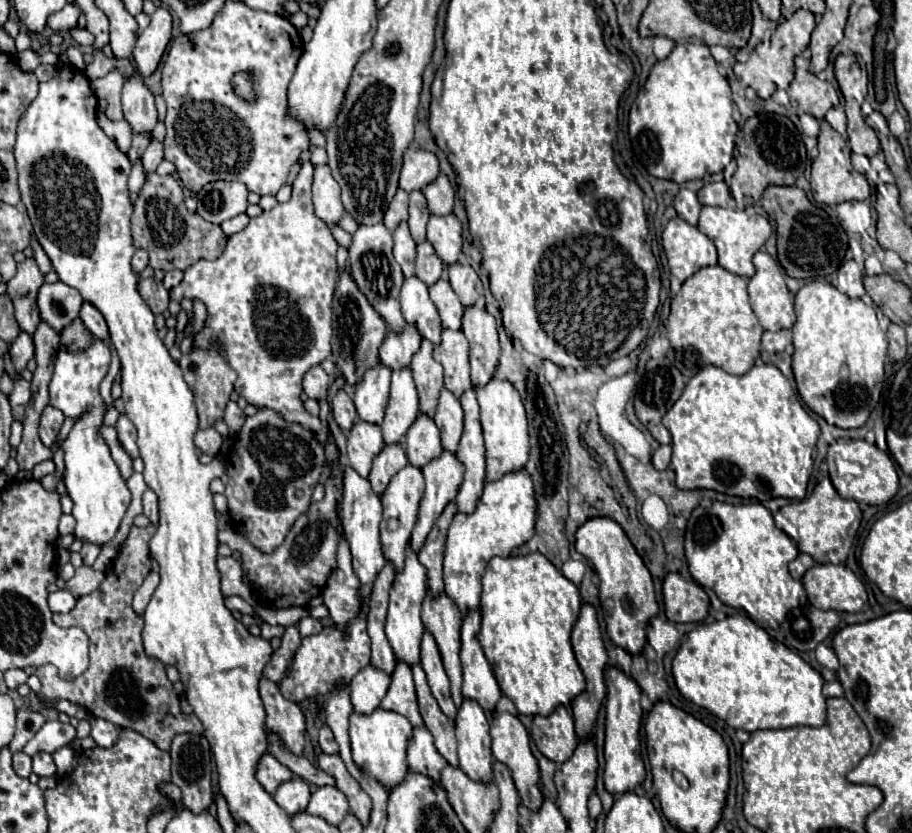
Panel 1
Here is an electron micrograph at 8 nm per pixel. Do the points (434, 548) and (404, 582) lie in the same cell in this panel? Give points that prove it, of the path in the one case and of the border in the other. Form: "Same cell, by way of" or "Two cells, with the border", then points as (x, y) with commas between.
Two cells, with the border (417, 553), (420, 564), (423, 564), (424, 568), (426, 568), (427, 570), (427, 587), (429, 593)

